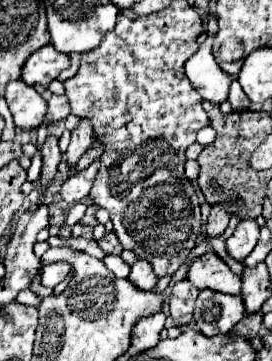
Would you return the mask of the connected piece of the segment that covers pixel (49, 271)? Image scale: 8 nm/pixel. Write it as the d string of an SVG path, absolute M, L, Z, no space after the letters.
M54 262L54 264L48 264L42 268L42 274L40 274L40 284L42 286L48 286L48 288L56 288L70 272L70 264L68 262Z

